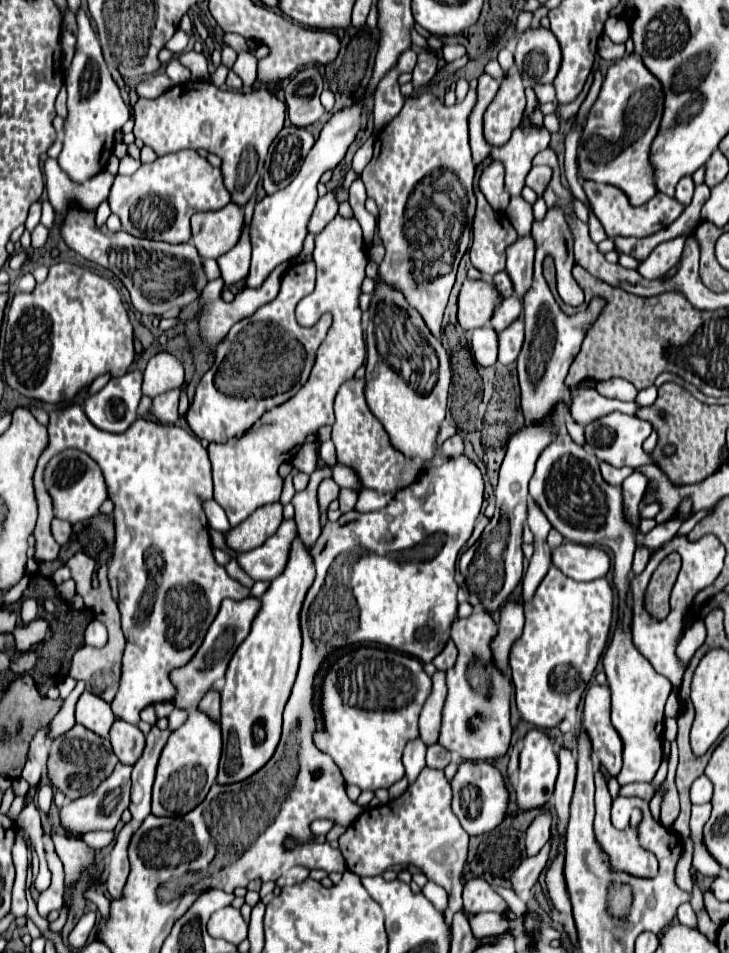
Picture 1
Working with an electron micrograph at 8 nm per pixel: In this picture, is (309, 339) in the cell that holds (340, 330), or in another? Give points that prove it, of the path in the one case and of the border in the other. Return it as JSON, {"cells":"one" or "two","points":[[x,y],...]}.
{"cells":"two","points":[[313,367],[317,351],[333,324],[333,314],[328,312],[321,315],[321,318],[313,327],[302,327],[297,322],[296,315]]}

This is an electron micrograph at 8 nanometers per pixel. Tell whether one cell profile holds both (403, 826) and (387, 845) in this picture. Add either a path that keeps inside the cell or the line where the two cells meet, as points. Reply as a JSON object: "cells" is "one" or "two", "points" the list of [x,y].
{"cells":"one","points":[[390,831]]}

